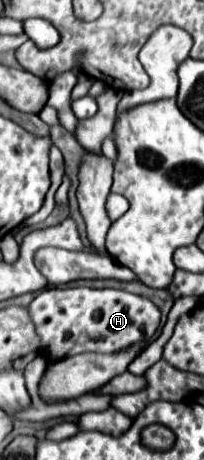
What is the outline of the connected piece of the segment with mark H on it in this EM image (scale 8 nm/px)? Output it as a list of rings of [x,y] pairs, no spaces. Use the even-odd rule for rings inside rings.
[[[50,287],[36,295],[36,299],[28,305],[28,313],[30,313],[30,319],[40,337],[40,353],[46,357],[52,353],[52,361],[58,361],[58,359],[64,359],[70,355],[78,355],[78,353],[104,353],[104,355],[118,353],[132,345],[138,345],[142,341],[150,343],[154,339],[156,331],[160,329],[158,307],[142,295],[134,295],[134,293],[120,291],[120,289],[90,289],[90,287],[54,289],[54,287]]]

